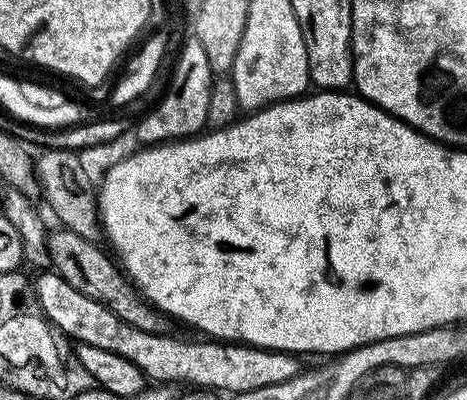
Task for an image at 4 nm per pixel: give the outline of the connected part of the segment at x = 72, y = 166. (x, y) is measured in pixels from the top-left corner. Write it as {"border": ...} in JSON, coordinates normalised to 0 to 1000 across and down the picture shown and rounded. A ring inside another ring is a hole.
{"border":[[[99,373],[75,395],[73,430],[81,445],[88,495],[99,495],[109,533],[133,555],[126,560],[139,575],[171,583],[171,593],[201,603],[214,588],[206,468],[203,460],[193,460],[193,438],[176,410],[176,395],[178,390],[163,378]]]}

